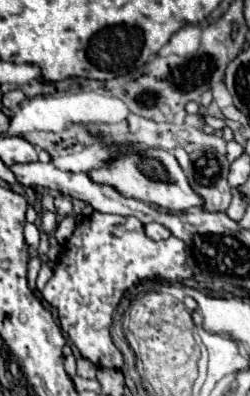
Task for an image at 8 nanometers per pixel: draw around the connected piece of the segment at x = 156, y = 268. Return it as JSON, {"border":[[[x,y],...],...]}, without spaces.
{"border":[[[93,211],[63,245],[59,261],[53,267],[53,277],[47,281],[41,295],[59,311],[63,331],[85,359],[97,367],[121,369],[123,355],[111,341],[109,325],[123,293],[141,279],[183,281],[191,275],[193,271],[187,265],[181,239],[169,237],[153,241],[145,235],[139,219]]]}

